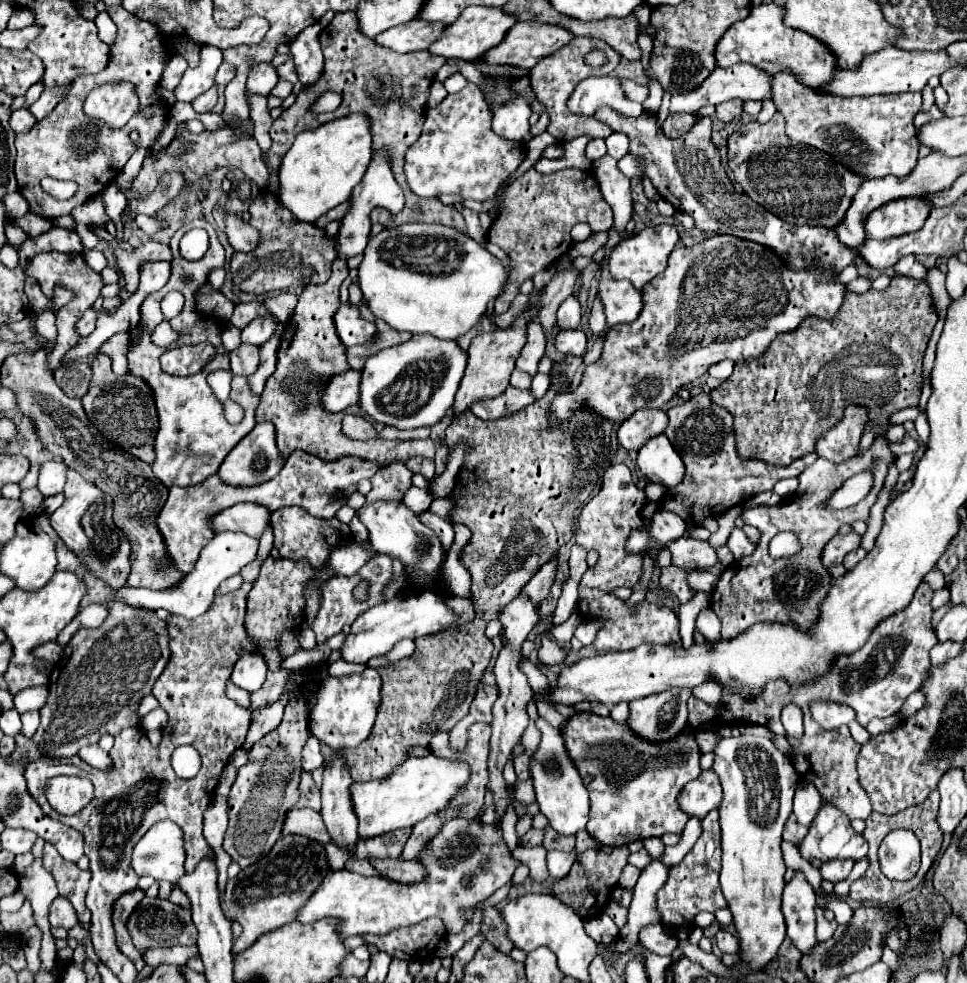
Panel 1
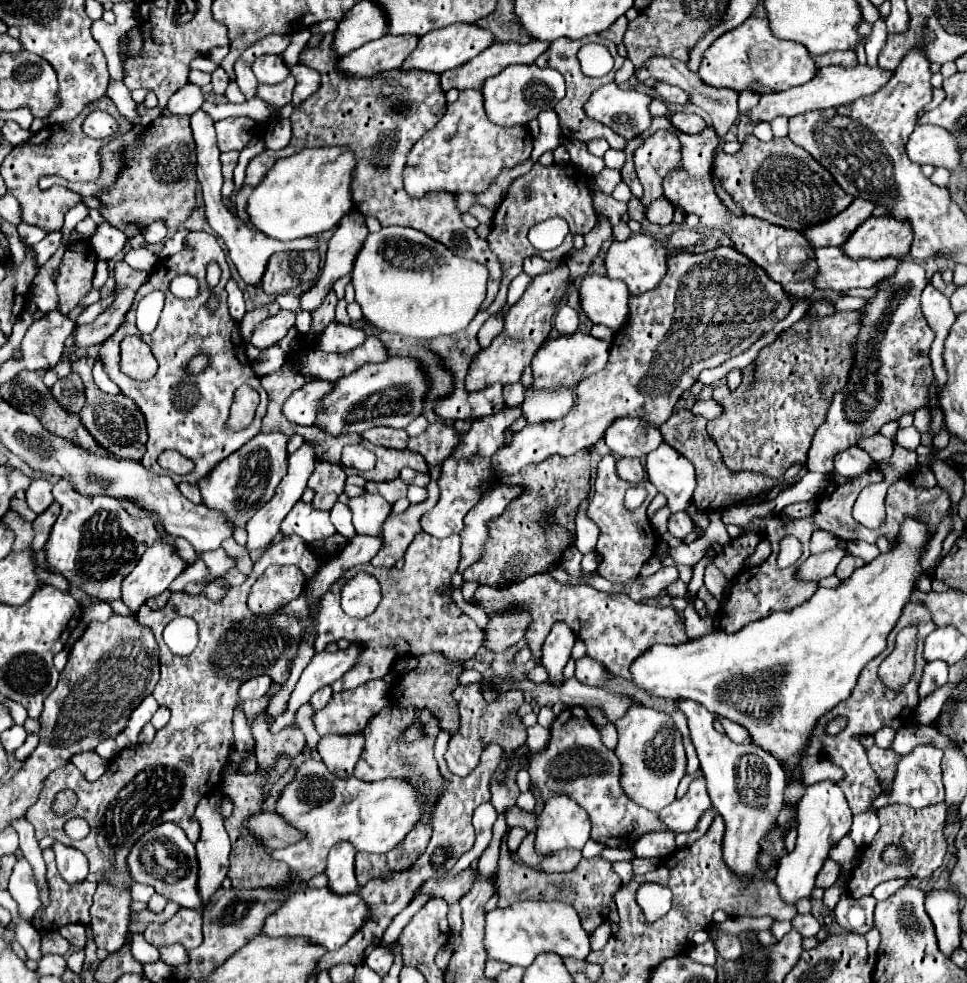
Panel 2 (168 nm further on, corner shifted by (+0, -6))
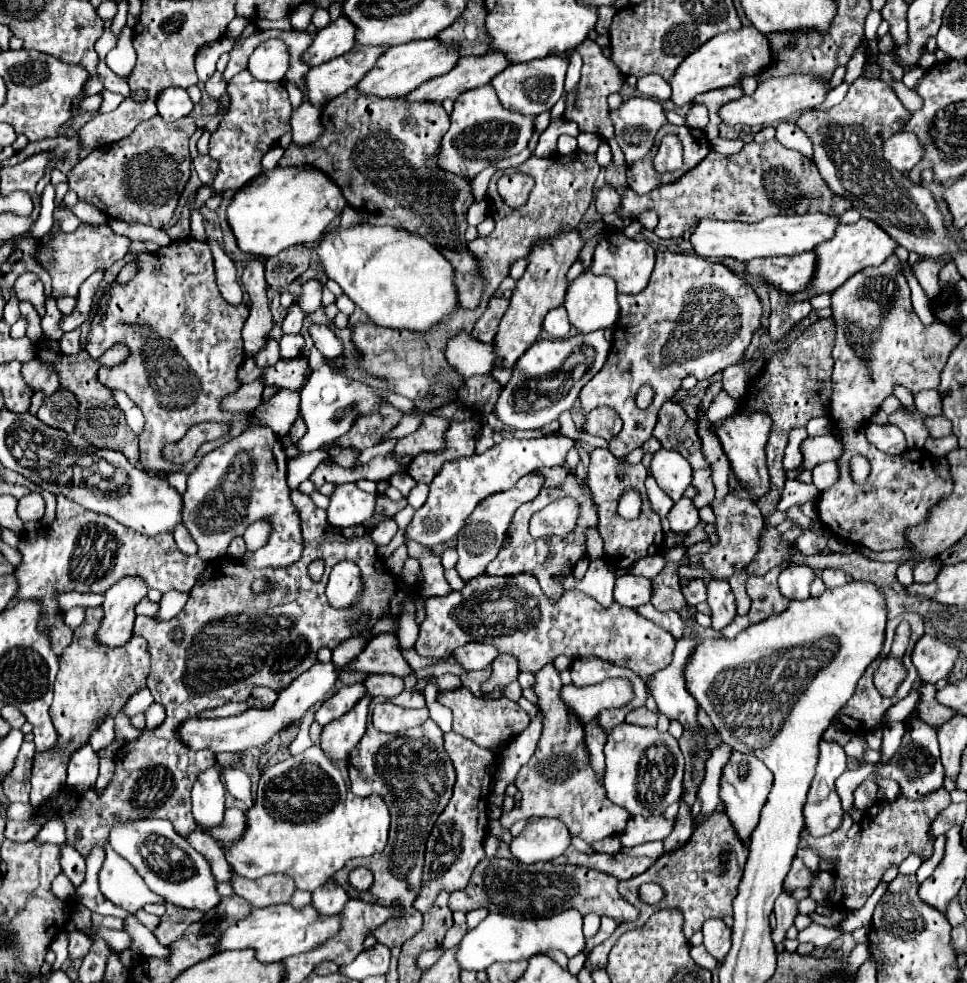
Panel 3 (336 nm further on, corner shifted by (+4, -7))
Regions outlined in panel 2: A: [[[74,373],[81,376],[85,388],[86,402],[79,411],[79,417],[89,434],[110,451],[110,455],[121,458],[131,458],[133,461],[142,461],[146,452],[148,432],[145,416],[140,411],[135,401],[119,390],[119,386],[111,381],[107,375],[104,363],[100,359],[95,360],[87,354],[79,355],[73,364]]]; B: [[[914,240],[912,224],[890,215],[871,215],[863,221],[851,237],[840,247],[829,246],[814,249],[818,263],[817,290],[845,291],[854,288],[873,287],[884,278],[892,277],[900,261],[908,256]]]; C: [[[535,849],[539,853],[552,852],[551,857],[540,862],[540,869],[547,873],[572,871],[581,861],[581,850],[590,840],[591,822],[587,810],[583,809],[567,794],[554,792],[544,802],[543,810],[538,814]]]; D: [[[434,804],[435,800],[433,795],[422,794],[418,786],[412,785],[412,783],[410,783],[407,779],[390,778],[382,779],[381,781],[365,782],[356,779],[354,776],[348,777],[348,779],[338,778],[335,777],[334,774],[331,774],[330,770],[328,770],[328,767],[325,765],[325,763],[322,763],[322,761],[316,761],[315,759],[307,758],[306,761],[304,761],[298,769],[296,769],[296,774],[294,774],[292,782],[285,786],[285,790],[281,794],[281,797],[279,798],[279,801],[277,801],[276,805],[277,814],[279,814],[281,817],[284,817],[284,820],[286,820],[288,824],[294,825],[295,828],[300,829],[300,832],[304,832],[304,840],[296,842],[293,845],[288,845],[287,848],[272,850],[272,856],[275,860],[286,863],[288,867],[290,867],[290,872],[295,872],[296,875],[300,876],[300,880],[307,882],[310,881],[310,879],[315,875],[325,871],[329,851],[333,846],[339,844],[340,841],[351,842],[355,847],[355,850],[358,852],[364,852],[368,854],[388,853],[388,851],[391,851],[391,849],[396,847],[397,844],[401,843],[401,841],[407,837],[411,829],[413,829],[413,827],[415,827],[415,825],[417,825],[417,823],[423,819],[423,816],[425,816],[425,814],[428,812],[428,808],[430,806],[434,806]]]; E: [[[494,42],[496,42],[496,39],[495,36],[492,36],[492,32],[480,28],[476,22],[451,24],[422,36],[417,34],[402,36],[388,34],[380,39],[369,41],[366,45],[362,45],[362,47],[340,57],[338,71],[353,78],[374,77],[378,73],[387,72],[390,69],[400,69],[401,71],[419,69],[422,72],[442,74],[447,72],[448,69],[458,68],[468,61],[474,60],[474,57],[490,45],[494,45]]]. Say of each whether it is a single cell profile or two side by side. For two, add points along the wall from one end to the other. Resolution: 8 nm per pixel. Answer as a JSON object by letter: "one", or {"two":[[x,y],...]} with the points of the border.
{"A":{"two":[[96,360],[91,370],[94,382],[105,392],[115,395],[121,393]]},"B":{"two":[[839,248],[855,258],[869,256],[877,259],[888,255],[901,258]]},"C":{"two":[[580,850],[576,848],[563,848],[552,852]]},"D":"one","E":{"two":[[420,36],[415,47],[399,66],[400,68]]}}

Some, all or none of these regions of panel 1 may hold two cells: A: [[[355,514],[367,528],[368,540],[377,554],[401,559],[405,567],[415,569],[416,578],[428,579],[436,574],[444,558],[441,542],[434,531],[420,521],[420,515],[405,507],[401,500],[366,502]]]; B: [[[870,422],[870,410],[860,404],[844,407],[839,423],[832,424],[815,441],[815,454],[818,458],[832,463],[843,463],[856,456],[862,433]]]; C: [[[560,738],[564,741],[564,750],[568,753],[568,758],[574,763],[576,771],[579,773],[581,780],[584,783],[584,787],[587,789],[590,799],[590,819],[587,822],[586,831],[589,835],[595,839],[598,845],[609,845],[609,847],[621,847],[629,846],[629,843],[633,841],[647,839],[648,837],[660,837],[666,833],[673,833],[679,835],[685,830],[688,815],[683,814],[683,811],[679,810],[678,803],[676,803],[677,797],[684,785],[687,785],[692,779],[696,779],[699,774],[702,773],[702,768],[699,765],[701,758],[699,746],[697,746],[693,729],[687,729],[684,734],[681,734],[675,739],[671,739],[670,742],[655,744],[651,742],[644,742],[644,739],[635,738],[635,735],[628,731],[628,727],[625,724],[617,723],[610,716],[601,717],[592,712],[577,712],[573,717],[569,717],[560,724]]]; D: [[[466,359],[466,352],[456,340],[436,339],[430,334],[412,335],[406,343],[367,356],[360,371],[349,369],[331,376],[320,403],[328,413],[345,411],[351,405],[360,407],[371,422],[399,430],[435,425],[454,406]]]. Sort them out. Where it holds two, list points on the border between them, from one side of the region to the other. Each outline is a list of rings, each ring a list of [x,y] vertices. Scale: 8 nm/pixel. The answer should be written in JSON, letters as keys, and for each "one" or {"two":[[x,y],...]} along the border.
{"A":"one","B":"one","C":"one","D":{"two":[[360,371],[358,396],[355,406]]}}

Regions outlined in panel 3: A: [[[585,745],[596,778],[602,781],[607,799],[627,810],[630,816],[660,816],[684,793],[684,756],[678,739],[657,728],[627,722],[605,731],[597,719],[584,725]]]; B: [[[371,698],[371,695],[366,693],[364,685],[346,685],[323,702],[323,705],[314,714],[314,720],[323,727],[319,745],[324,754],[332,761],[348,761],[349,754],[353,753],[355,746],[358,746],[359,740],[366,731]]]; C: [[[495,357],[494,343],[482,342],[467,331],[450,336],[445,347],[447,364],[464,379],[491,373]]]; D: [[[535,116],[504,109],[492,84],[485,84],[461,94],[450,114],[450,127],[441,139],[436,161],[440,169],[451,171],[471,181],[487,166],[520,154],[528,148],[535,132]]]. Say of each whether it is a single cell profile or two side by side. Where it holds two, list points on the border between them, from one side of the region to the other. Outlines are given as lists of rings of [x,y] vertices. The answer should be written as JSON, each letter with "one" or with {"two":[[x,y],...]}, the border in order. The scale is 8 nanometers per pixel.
{"A":{"two":[[608,731],[602,748],[604,756],[602,780]]},"B":{"two":[[366,693],[345,713],[329,721],[323,727]]},"C":"one","D":"one"}

